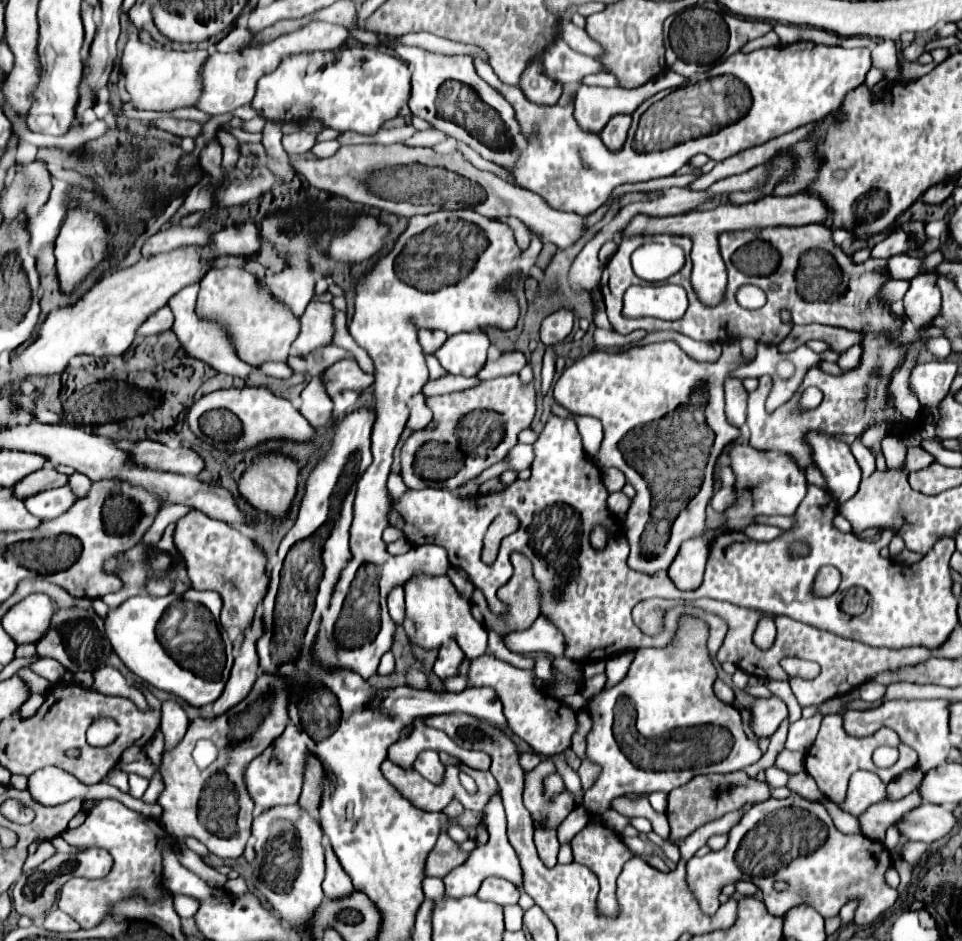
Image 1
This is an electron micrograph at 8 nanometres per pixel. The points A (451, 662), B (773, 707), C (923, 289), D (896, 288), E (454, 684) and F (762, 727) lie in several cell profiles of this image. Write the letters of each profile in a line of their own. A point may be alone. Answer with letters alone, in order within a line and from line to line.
A
B F
C
D
E

